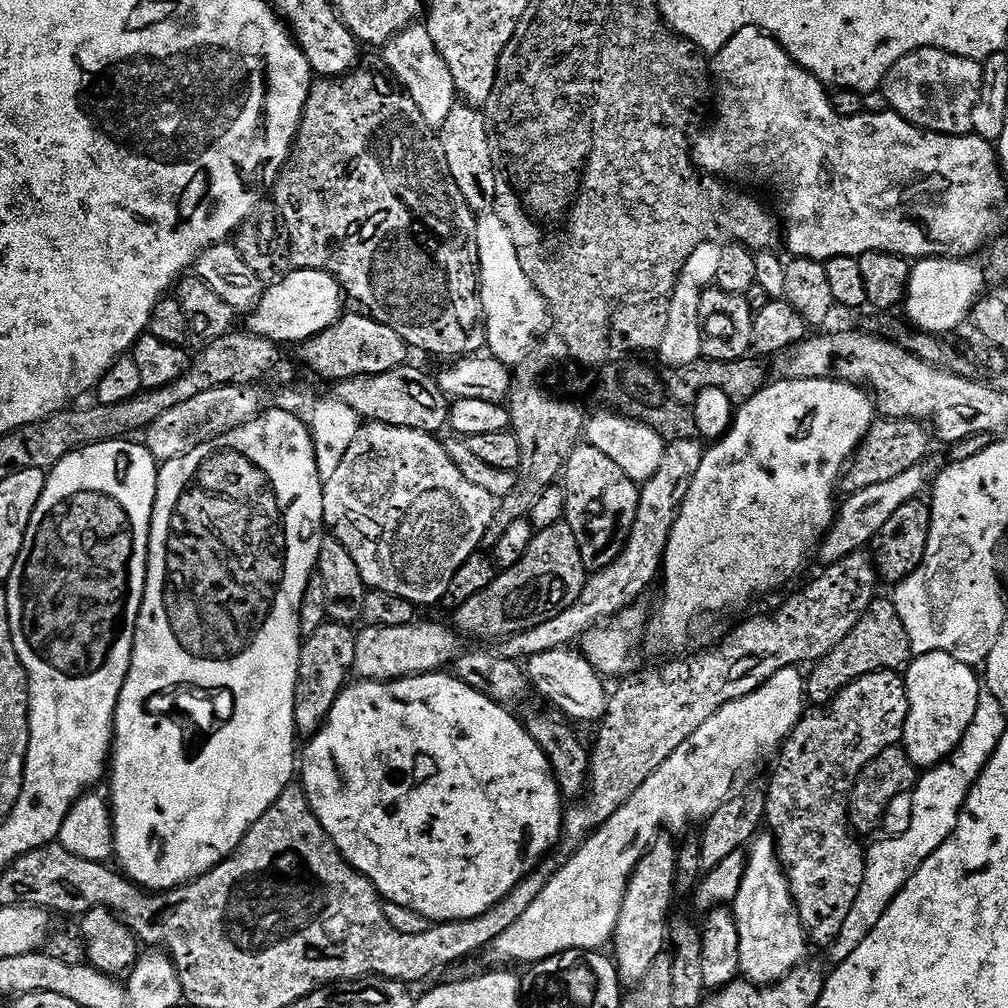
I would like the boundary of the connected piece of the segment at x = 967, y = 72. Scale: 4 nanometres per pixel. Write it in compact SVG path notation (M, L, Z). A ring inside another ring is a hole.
M919 48L906 58L894 62L886 74L882 90L891 111L927 132L941 132L947 136L967 136L972 132L974 106L978 106L984 85L984 65L941 48Z

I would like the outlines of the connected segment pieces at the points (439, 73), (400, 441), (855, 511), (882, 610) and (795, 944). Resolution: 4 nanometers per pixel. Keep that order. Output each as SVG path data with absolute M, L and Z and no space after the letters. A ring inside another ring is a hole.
M417 22L411 28L402 30L393 40L383 45L384 60L387 71L398 81L400 88L418 106L422 118L426 118L429 128L439 130L450 112L458 103L458 93L454 86L454 78L450 74L450 66L438 54L434 46L434 38L430 38L427 27Z
M365 423L357 428L356 436L349 442L338 470L334 470L334 474L327 476L324 482L324 523L327 531L335 540L342 542L342 546L346 546L346 550L350 550L350 558L354 558L354 563L358 566L358 574L362 574L364 583L368 585L369 589L388 591L390 594L408 599L415 606L439 605L443 601L446 590L450 590L450 581L454 578L454 574L458 574L458 566L462 566L462 562L466 562L466 558L473 556L480 548L483 535L486 534L498 505L497 497L486 494L486 490L482 490L482 486L474 486L474 482L466 479L466 474L462 474L462 470L458 470L458 466L454 466L447 447L436 440L439 439L430 432L419 432L389 424Z
M927 458L888 482L868 486L866 489L849 495L845 499L845 504L843 501L839 505L838 515L833 520L832 527L828 529L824 539L818 545L818 556L824 559L823 563L830 565L846 558L851 552L867 549L875 541L882 526L886 526L886 522L890 522L890 518L894 518L894 513L902 506L906 506L906 502L917 499L921 495L920 491L924 487L927 489L933 483L938 473L938 465L936 466L932 460L932 458Z
M877 598L868 607L858 626L854 626L854 630L850 630L850 634L846 634L846 638L842 638L842 642L838 642L838 646L830 650L830 654L811 665L812 673L809 671L806 676L807 699L816 706L829 704L842 689L853 684L858 678L871 672L907 669L913 659L906 626L898 616L893 601Z
M761 831L752 837L747 854L746 874L742 878L742 886L738 886L734 901L740 971L749 984L771 986L779 980L785 980L805 963L804 955L810 949L810 941L800 921L788 885L788 875L776 852L776 837L771 831Z

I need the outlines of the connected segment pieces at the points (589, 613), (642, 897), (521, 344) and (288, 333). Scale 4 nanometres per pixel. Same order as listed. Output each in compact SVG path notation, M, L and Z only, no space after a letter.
M699 439L672 440L665 447L662 466L658 466L649 480L643 481L640 488L640 505L634 526L628 535L624 553L609 568L601 572L591 573L584 581L584 589L580 599L570 606L570 610L562 610L558 618L550 618L550 622L542 622L542 626L534 626L525 632L499 641L499 655L517 662L527 661L530 656L537 656L546 650L563 648L579 641L588 629L601 622L610 620L623 608L629 608L652 583L657 583L662 572L664 551L668 545L670 532L680 513L682 502L686 502L686 494L690 494L690 482L694 482L694 474L698 474L698 466L702 466L702 458L706 451Z
M667 835L657 836L656 841L649 846L648 852L638 862L638 866L633 870L632 877L628 879L626 894L622 898L622 910L618 914L616 923L616 935L614 945L614 959L616 970L620 974L620 983L624 986L635 986L646 978L646 970L650 970L650 965L654 963L654 958L665 955L666 941L669 939L670 917L668 911L672 908L672 899L677 899L675 880L677 873L677 853L678 848L667 840Z
M484 214L476 221L476 241L480 264L480 302L484 312L487 351L496 360L516 367L533 349L536 339L553 325L551 309L540 291L527 278L518 260L510 230L495 214Z
M296 268L285 272L279 280L265 287L260 299L247 313L246 328L255 336L272 340L281 346L299 346L311 336L317 336L319 332L326 330L335 320L339 320L342 315L340 307L343 304L346 304L346 300L334 277L318 270Z

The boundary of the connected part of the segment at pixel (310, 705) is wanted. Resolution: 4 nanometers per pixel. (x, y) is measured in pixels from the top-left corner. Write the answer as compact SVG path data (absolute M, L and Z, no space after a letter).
M326 622L318 626L318 630L314 630L314 634L303 641L294 706L294 722L301 737L311 738L318 735L322 725L328 721L334 702L353 675L355 649L356 632L346 624Z

